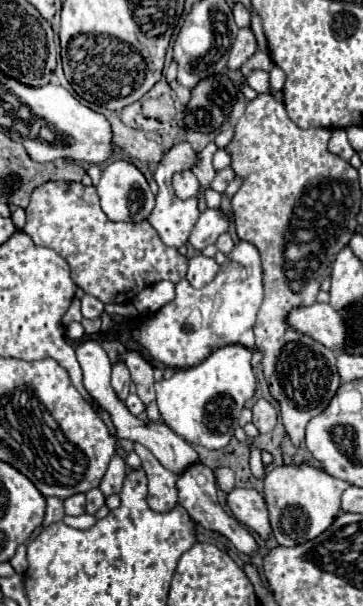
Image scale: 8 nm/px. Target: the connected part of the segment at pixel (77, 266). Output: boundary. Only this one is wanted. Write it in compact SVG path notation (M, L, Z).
M69 182L41 184L31 194L31 202L25 212L27 224L23 232L33 240L33 244L51 248L65 258L71 268L73 282L85 290L85 294L99 298L103 304L133 302L143 288L161 280L177 284L187 274L187 258L175 248L165 246L147 220L139 224L111 222L103 214L93 186Z

